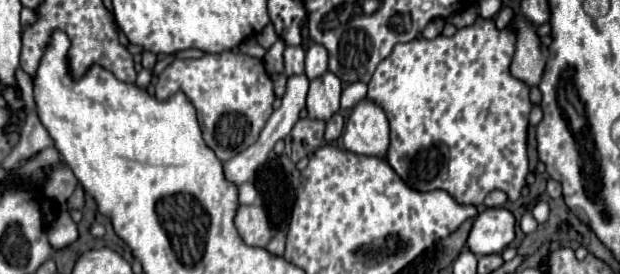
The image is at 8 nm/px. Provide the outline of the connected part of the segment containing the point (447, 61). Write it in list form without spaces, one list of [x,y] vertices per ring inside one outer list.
[[[481,17],[471,25],[471,27],[463,27],[459,29],[453,37],[445,37],[439,35],[431,41],[427,39],[415,39],[411,43],[399,43],[391,55],[387,59],[383,59],[375,71],[375,75],[369,81],[369,91],[367,97],[371,101],[375,101],[377,105],[381,105],[381,109],[387,113],[389,117],[389,125],[391,125],[391,143],[387,149],[387,163],[395,169],[395,173],[415,191],[435,191],[435,189],[443,189],[447,191],[459,205],[475,205],[479,207],[485,199],[485,195],[489,195],[491,191],[499,189],[503,193],[507,193],[509,201],[517,201],[521,195],[521,189],[525,187],[525,177],[529,171],[527,165],[527,123],[529,123],[529,111],[531,111],[531,99],[529,99],[529,85],[515,79],[509,73],[509,65],[515,53],[515,35],[511,35],[511,31],[503,29],[497,31],[493,19],[483,21]]]

